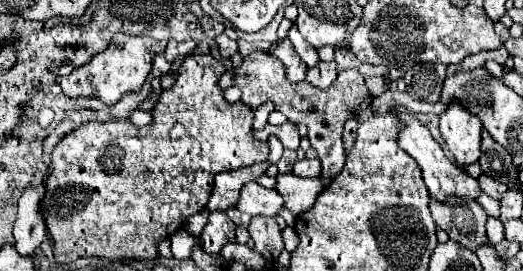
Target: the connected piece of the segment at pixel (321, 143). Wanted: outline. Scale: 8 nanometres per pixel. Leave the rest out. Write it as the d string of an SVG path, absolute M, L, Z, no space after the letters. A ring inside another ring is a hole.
M259 50L245 56L237 68L229 68L225 74L221 74L219 88L227 90L229 86L237 86L243 92L241 100L245 106L257 108L263 102L273 102L275 110L283 112L289 118L289 122L305 124L309 128L309 142L317 150L319 160L321 160L319 180L325 186L331 182L331 178L335 178L335 174L339 174L339 170L343 168L345 158L347 158L345 148L343 148L343 124L349 118L359 116L373 100L359 70L339 72L339 76L331 84L331 88L319 90L319 88L311 86L307 80L291 84L285 78L283 62L279 62L279 58L275 58L273 54L259 52Z

